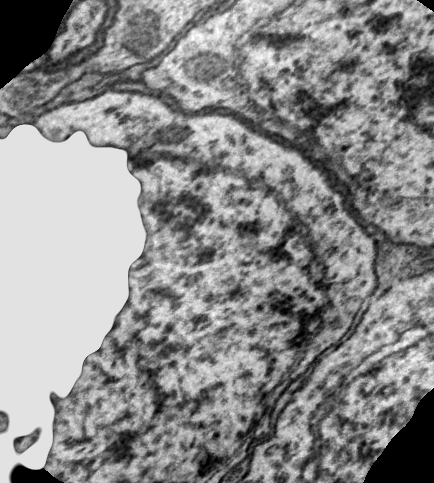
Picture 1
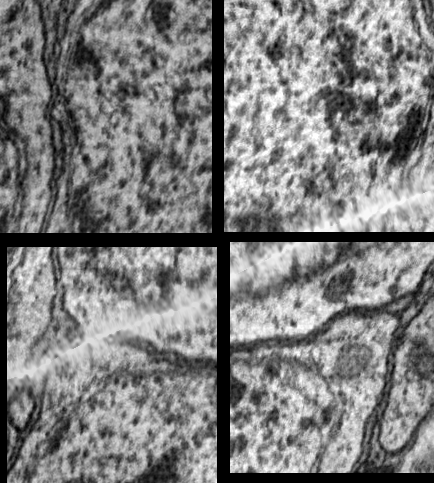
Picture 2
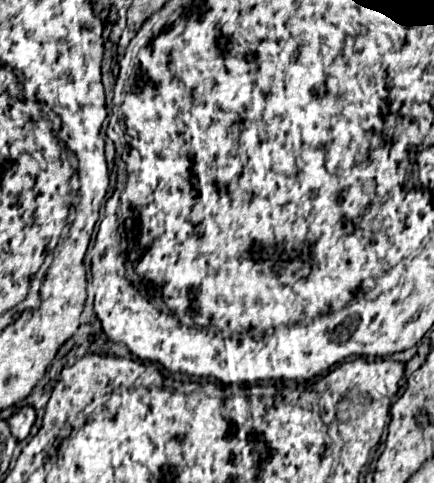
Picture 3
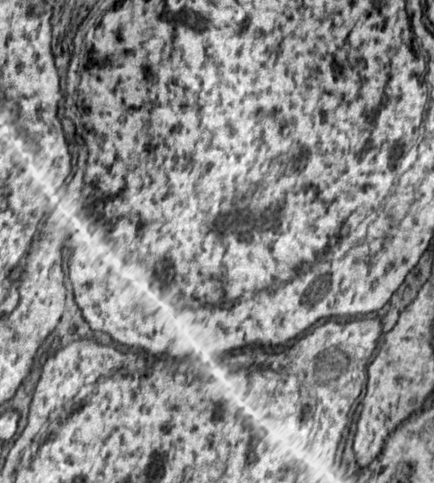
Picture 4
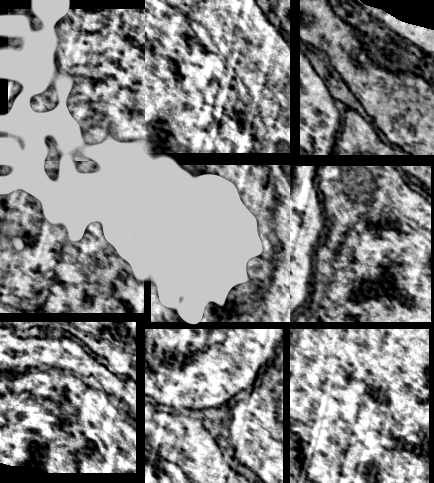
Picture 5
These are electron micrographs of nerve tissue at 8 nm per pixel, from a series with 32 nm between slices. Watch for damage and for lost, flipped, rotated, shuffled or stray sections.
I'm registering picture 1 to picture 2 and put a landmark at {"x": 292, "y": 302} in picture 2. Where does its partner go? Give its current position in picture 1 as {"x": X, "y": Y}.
{"x": 217, "y": 149}

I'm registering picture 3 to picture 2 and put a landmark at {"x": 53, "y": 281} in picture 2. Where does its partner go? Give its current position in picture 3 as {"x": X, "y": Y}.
{"x": 83, "y": 285}

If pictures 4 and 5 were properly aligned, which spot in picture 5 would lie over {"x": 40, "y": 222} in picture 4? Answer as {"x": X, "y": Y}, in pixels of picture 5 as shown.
{"x": 106, "y": 399}

